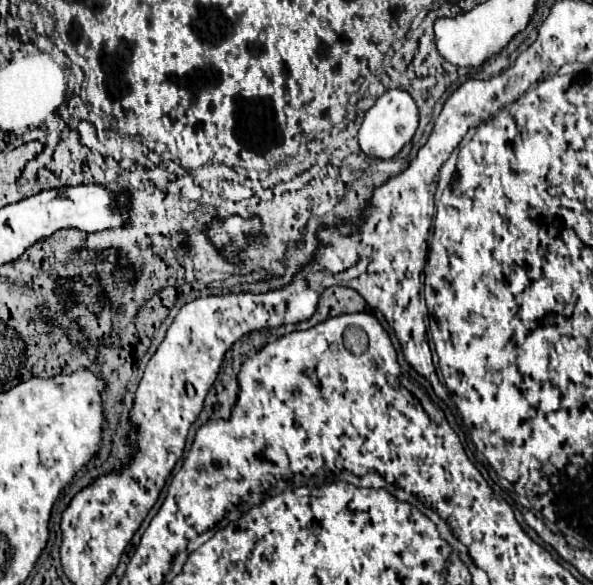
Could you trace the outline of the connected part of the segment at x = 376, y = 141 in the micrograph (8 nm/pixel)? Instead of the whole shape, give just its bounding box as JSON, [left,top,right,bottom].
[358,89,418,159]

